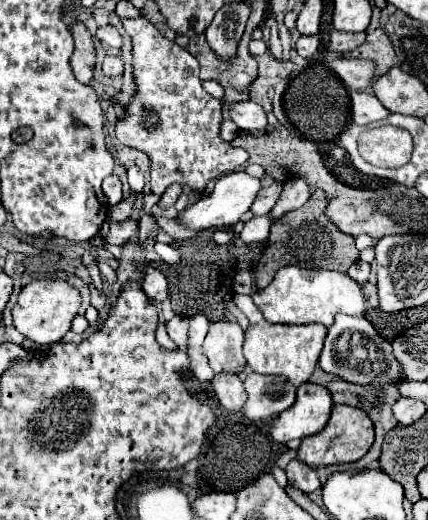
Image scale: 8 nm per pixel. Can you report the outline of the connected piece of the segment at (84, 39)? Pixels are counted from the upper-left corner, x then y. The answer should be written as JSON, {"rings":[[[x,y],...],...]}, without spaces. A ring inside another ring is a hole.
{"rings":[[[80,21],[72,25],[72,35],[74,35],[74,55],[70,59],[70,65],[80,83],[90,83],[96,65],[96,49],[92,35]]]}

